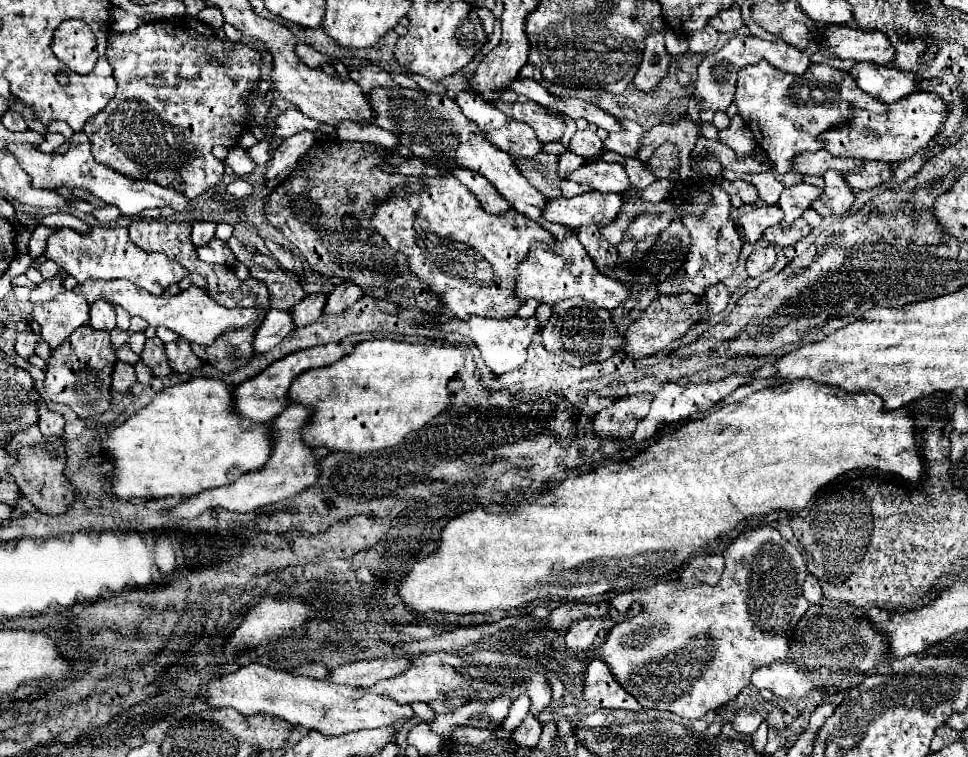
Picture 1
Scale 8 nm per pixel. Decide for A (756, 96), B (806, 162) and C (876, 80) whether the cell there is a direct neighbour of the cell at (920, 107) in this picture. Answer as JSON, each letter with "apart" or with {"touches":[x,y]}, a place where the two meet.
{"A":{"touches":[832,128]},"B":{"touches":[840,156]},"C":{"touches":[902,98]}}

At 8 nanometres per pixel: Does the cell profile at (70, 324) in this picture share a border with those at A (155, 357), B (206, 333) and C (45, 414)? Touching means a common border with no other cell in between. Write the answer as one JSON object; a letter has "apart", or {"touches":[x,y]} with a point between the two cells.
{"A":"apart","B":{"touches":[81,296]},"C":"apart"}

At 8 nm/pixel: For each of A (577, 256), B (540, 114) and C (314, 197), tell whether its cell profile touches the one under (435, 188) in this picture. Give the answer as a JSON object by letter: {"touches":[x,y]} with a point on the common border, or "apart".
{"A":{"touches":[522,261]},"B":"apart","C":{"touches":[400,252]}}

